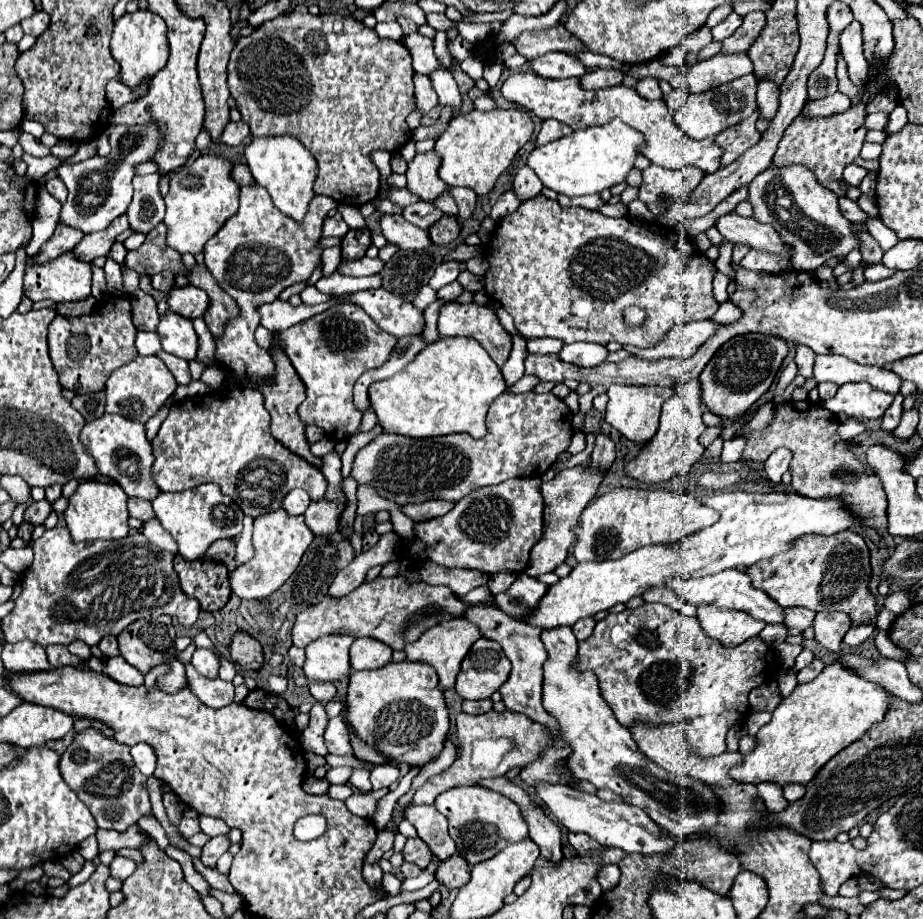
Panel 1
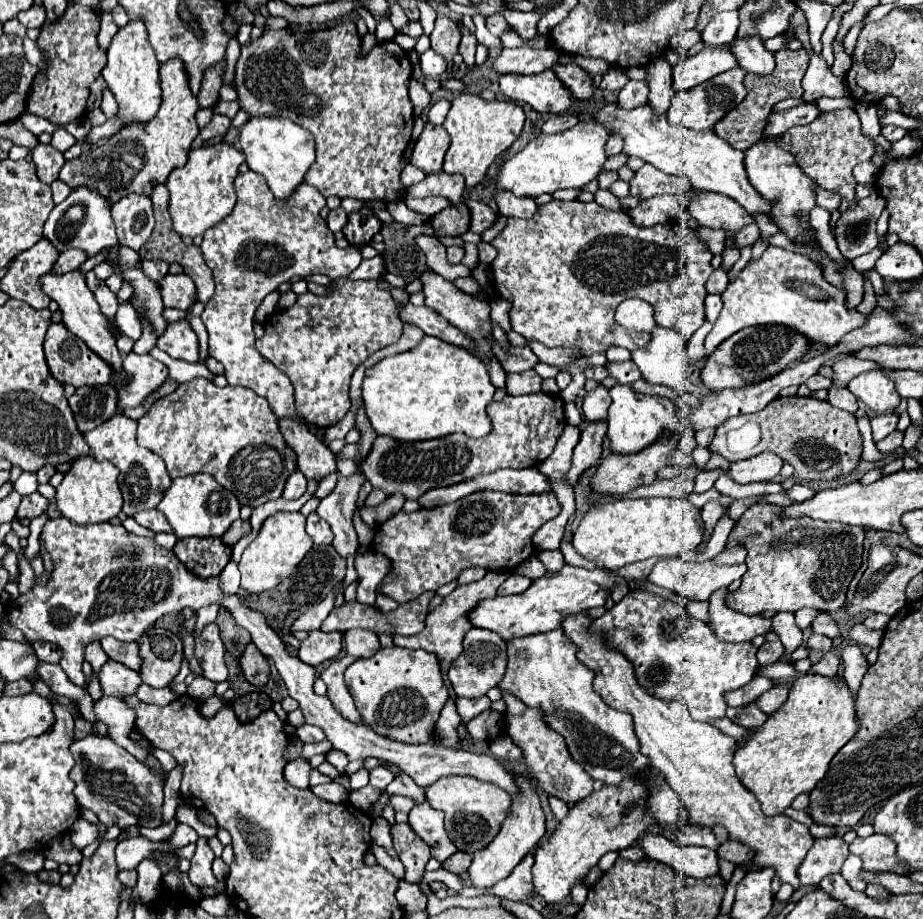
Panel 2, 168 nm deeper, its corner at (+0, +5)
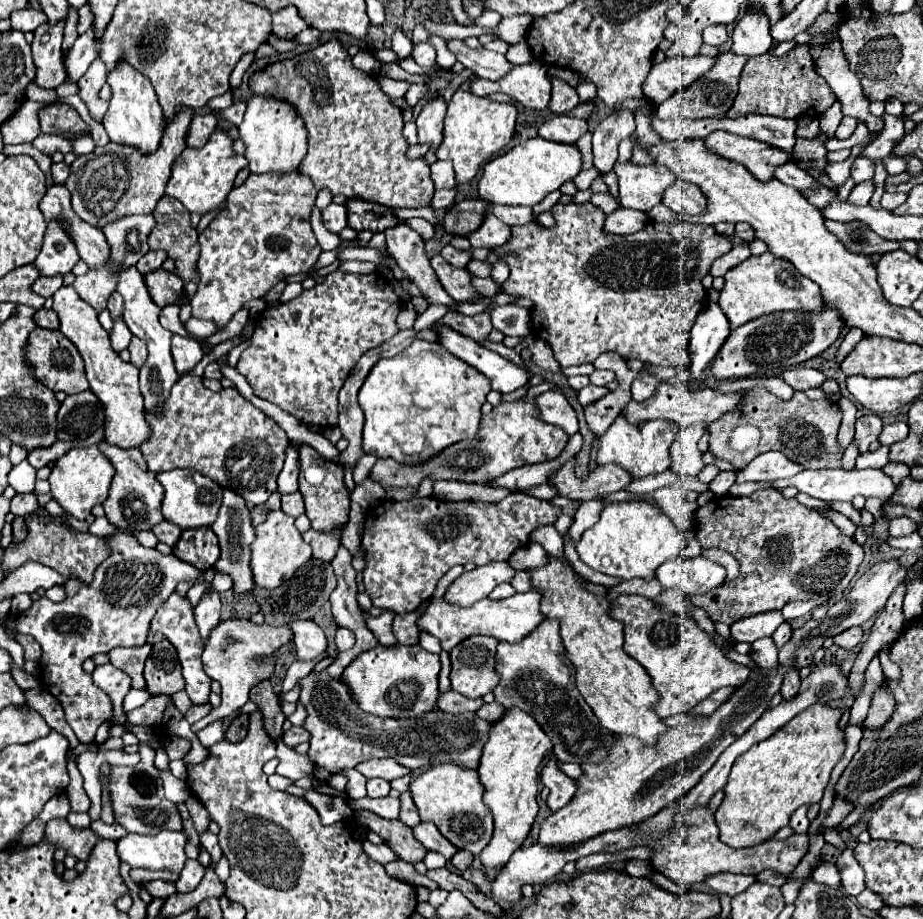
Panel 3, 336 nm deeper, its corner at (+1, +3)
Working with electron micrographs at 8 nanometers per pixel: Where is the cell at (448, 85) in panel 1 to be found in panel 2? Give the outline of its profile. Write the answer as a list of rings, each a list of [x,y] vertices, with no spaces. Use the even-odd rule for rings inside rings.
[[[428,49],[426,53],[420,55],[420,67],[426,75],[440,75],[446,71],[448,63],[442,55],[438,55],[434,49]]]

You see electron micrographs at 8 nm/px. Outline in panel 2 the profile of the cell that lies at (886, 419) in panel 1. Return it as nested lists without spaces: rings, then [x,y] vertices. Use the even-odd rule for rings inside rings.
[[[888,413],[888,415],[876,415],[870,419],[870,427],[872,427],[872,437],[878,443],[880,439],[884,439],[888,433],[892,433],[896,429],[898,423],[898,415],[896,413]]]

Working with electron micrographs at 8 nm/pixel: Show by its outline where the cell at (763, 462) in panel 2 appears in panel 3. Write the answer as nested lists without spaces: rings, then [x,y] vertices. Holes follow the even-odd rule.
[[[767,451],[759,457],[755,457],[745,469],[737,471],[737,483],[749,483],[749,481],[777,481],[785,477],[793,477],[801,473],[803,467],[783,457],[783,453]]]

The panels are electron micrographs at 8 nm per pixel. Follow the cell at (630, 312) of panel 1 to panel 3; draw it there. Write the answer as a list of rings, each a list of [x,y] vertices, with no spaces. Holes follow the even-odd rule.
[[[641,369],[641,373],[631,385],[631,395],[635,401],[645,401],[647,397],[651,397],[651,393],[655,393],[655,385],[661,385],[661,383],[663,381],[657,379],[653,373],[649,373],[647,369]]]

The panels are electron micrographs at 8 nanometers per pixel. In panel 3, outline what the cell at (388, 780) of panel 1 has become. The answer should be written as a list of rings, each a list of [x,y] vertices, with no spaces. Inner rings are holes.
[[[369,779],[367,781],[367,795],[369,797],[385,797],[389,793],[389,781],[387,779]]]

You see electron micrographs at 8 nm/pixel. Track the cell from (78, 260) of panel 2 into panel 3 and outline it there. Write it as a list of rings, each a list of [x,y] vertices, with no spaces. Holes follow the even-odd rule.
[[[39,277],[31,289],[41,297],[53,297],[53,293],[61,287],[61,279],[63,277]]]

